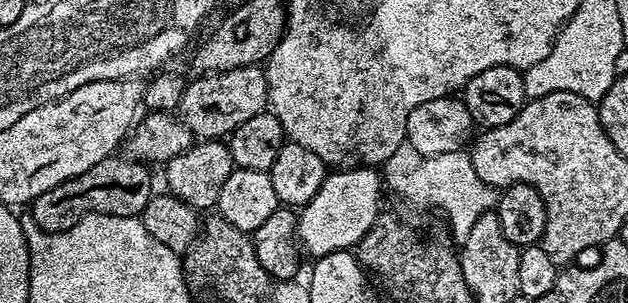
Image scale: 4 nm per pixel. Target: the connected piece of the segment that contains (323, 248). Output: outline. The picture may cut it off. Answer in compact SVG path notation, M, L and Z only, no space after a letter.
M358 167L330 172L323 187L315 191L315 199L308 201L300 210L297 218L300 248L308 256L310 253L313 259L340 249L352 250L379 220L377 212L381 209L381 189L383 177L376 168Z

